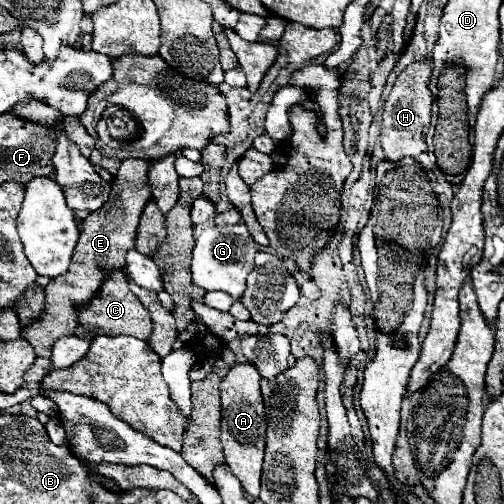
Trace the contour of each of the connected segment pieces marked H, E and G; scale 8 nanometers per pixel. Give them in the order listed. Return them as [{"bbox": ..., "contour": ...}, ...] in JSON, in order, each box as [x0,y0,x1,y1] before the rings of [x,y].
[{"bbox":[380,64,432,160],"contour":[[[410,64],[396,80],[388,102],[384,104],[384,122],[380,142],[386,152],[386,160],[402,160],[406,156],[418,158],[418,154],[426,152],[426,132],[430,126],[430,108],[432,108],[432,92],[428,82],[432,78],[432,66],[428,64]]]},{"bbox":[22,158,152,358],"contour":[[[142,158],[122,160],[122,164],[112,180],[110,200],[100,210],[92,212],[84,220],[80,240],[72,254],[72,266],[68,268],[68,274],[54,278],[46,286],[44,314],[40,314],[38,322],[32,322],[32,326],[22,326],[22,336],[32,344],[34,352],[38,356],[50,358],[54,340],[74,334],[74,328],[78,324],[76,304],[90,302],[96,296],[100,284],[106,280],[108,272],[114,268],[124,268],[126,252],[130,248],[134,248],[140,214],[152,196],[148,190],[148,164],[150,162],[142,160]]]},{"bbox":[192,224,258,300],"contour":[[[246,224],[234,226],[208,226],[200,232],[192,254],[192,280],[204,290],[228,292],[234,300],[240,300],[246,290],[246,276],[254,268],[254,254],[258,244],[252,240]]]}]

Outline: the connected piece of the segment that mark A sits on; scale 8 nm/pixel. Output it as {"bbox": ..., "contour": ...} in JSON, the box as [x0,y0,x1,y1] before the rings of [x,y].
{"bbox":[220,364,266,498],"contour":[[[234,364],[228,376],[220,384],[222,396],[222,450],[226,458],[226,466],[240,480],[244,492],[252,498],[260,494],[260,474],[262,474],[262,458],[264,458],[264,442],[266,442],[266,416],[260,394],[260,374],[252,364]]]}

